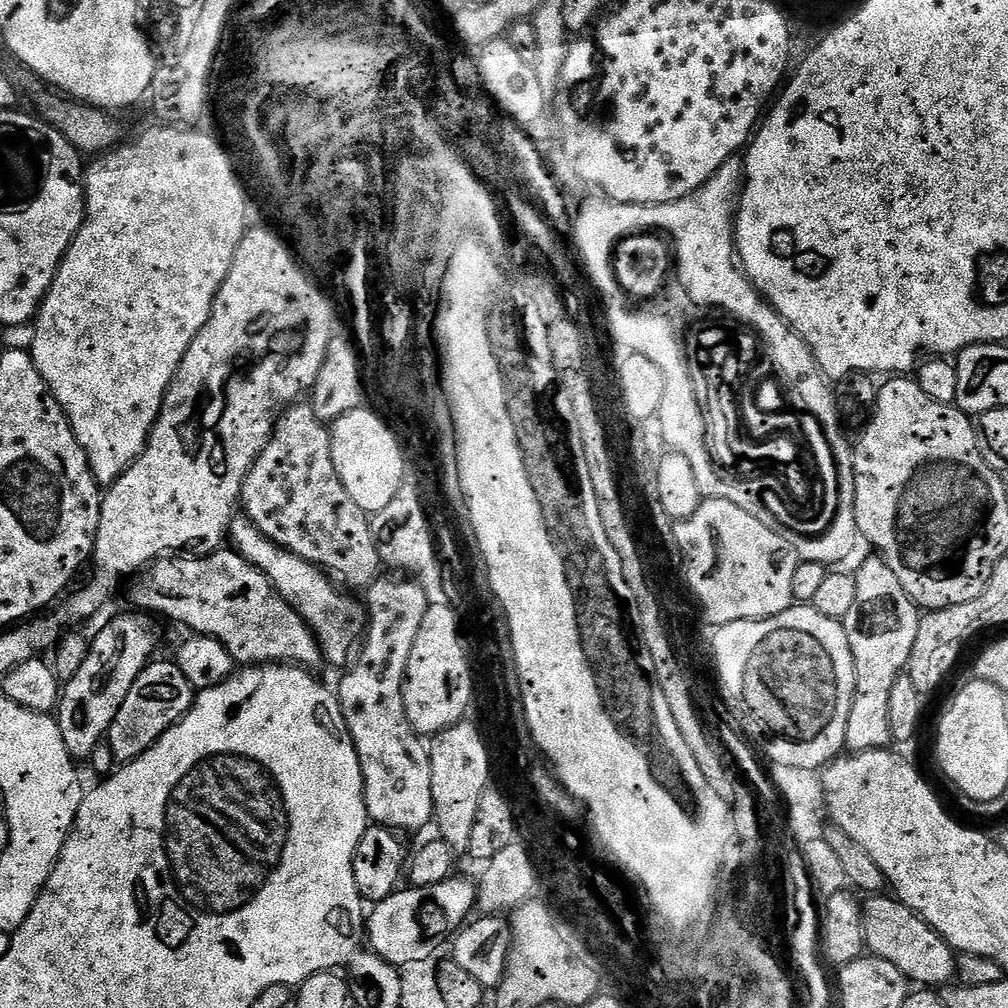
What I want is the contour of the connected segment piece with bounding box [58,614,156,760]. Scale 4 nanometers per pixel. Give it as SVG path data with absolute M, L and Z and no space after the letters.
M132 614L136 616L120 616L117 620L112 620L100 633L97 634L96 638L92 638L89 645L89 652L78 672L69 681L65 683L63 690L61 691L61 700L58 705L58 723L62 730L63 741L66 742L68 753L71 754L74 760L89 759L92 755L93 750L99 745L105 735L111 731L112 723L116 720L117 712L125 702L126 694L132 688L132 683L136 680L137 676L148 667L150 661L153 659L152 656L156 652L156 628L151 624L149 617L144 614Z

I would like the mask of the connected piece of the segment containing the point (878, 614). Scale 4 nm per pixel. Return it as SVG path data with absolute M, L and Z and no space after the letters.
M872 554L860 569L855 569L854 575L858 598L854 598L850 614L842 621L856 663L856 693L846 726L846 748L852 754L887 749L893 743L890 694L894 684L905 675L922 615L906 590L902 590L902 582L898 582L894 570L879 555Z

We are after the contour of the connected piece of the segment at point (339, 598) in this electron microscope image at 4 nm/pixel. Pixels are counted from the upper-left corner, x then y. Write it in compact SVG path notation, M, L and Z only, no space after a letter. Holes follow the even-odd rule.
M247 518L233 519L230 544L239 552L242 559L249 560L275 586L276 593L308 623L312 633L316 635L316 643L320 645L323 659L329 660L332 664L347 665L366 631L365 605L361 601L359 604L358 601L351 600L348 597L351 595L345 594L333 584L321 568L316 568L310 562L290 554L270 538L263 536ZM352 647L354 647L353 652ZM348 655L350 655L349 660Z

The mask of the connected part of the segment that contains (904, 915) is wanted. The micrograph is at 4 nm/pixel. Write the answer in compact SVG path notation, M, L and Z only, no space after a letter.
M888 894L873 895L871 899L869 899L872 901L870 901L868 905L866 903L863 905L864 938L867 947L871 949L878 958L882 958L886 962L894 962L894 966L898 966L898 970L902 970L902 974L913 985L951 985L956 976L957 953L925 920L918 918L918 914L910 911L902 901L893 898L891 895L888 895L889 897L886 895Z

